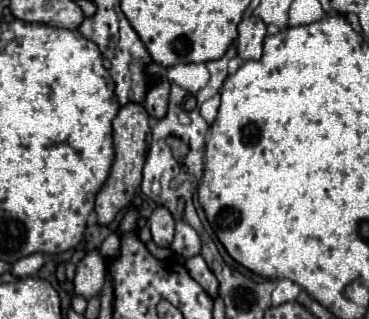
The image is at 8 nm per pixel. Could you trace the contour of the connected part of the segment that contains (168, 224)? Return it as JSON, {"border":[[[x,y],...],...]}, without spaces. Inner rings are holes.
{"border":[[[156,207],[150,215],[150,229],[152,229],[152,239],[158,247],[170,247],[174,239],[174,217],[166,207]]]}

